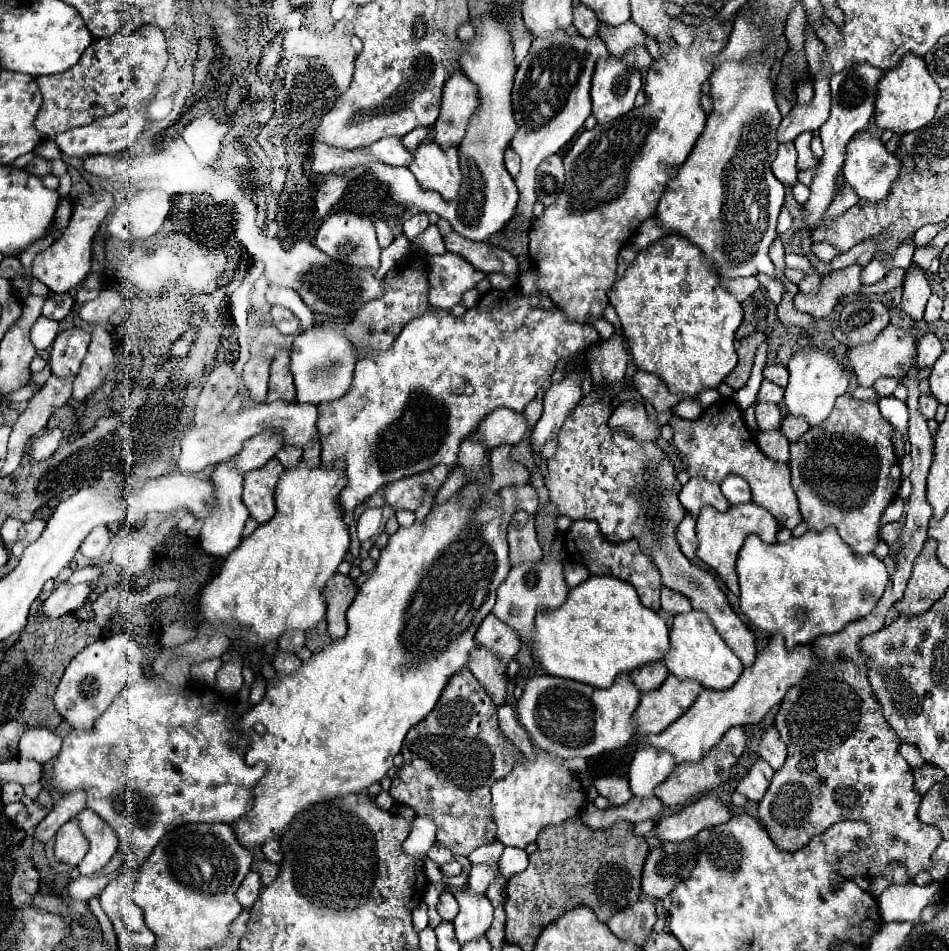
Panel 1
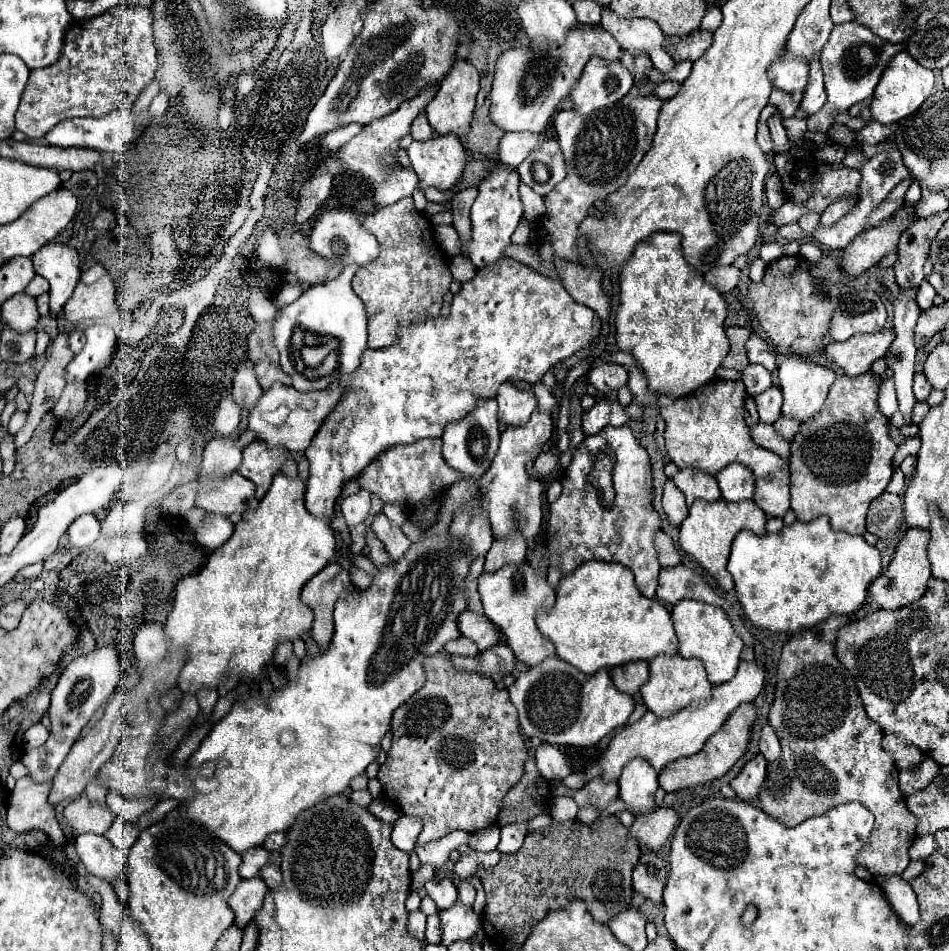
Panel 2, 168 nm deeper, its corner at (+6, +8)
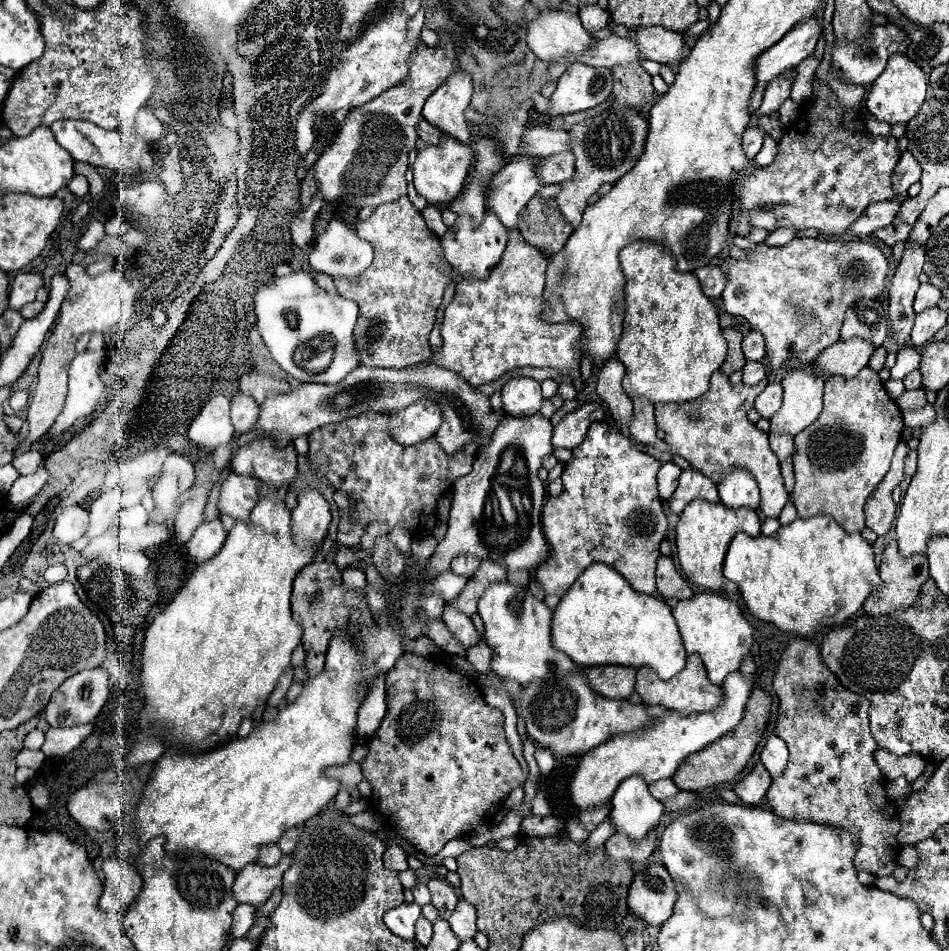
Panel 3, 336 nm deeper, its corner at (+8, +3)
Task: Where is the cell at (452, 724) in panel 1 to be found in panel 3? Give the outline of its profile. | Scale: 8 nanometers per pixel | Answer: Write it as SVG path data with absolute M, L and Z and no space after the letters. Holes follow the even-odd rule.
M408 653L408 655L400 657L396 667L386 675L386 705L388 705L386 717L384 717L380 729L376 731L376 735L368 741L370 753L362 761L362 773L372 783L372 789L374 789L372 791L372 803L376 807L376 811L382 813L384 817L388 817L404 833L404 837L416 847L416 851L420 851L422 855L434 857L434 855L438 855L442 851L442 847L448 841L452 841L456 837L462 837L462 835L468 835L470 831L474 831L482 823L490 825L491 819L501 808L502 801L508 797L508 793L512 789L524 785L526 775L522 773L520 763L514 759L512 749L510 749L510 745L506 743L506 737L504 737L504 729L502 729L504 727L504 713L500 709L490 707L484 701L480 689L476 687L476 683L468 675L462 675L462 673L458 673L456 669L452 669L452 667L448 667L444 663L434 663L434 659L430 659L430 657Z

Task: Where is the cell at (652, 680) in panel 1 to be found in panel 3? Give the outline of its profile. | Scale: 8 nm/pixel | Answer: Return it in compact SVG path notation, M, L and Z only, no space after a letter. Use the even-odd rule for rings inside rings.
M604 665L584 669L590 679L592 689L602 693L608 699L628 699L634 693L636 683L636 669L634 667L620 667L620 665Z

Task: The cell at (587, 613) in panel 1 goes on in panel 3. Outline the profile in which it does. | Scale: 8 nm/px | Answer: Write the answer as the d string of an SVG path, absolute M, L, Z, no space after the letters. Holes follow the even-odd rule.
M592 563L560 599L552 615L552 645L564 651L578 667L596 667L596 665L642 667L642 665L648 665L656 669L660 679L664 681L680 673L686 663L686 651L684 651L676 621L672 617L672 609L658 597L650 597L650 595L634 591L628 585L628 581L606 563Z

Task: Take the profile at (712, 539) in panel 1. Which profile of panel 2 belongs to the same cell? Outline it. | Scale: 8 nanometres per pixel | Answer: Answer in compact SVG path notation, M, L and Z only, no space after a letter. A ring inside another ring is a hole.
M696 500L690 506L688 516L684 518L684 522L680 524L680 548L692 558L696 560L716 582L722 590L732 590L734 582L730 572L726 570L726 562L728 562L728 552L732 546L734 536L748 528L754 534L764 534L766 528L766 514L756 506L754 500L742 500L742 502L726 502L726 500L716 500L716 502L704 502L704 500Z

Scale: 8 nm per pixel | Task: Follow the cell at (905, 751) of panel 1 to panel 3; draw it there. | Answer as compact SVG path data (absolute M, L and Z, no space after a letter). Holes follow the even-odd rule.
M876 749L874 759L880 765L884 777L890 779L890 781L894 781L898 777L906 777L908 783L914 783L926 769L926 761L920 755L898 757L894 753L888 753L886 749Z

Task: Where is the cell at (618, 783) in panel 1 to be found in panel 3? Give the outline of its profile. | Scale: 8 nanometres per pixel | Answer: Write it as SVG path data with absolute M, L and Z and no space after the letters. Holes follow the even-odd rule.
M600 805L600 809L580 811L580 813L578 813L578 819L580 819L588 829L594 829L594 827L600 825L608 815L610 815L610 805Z

